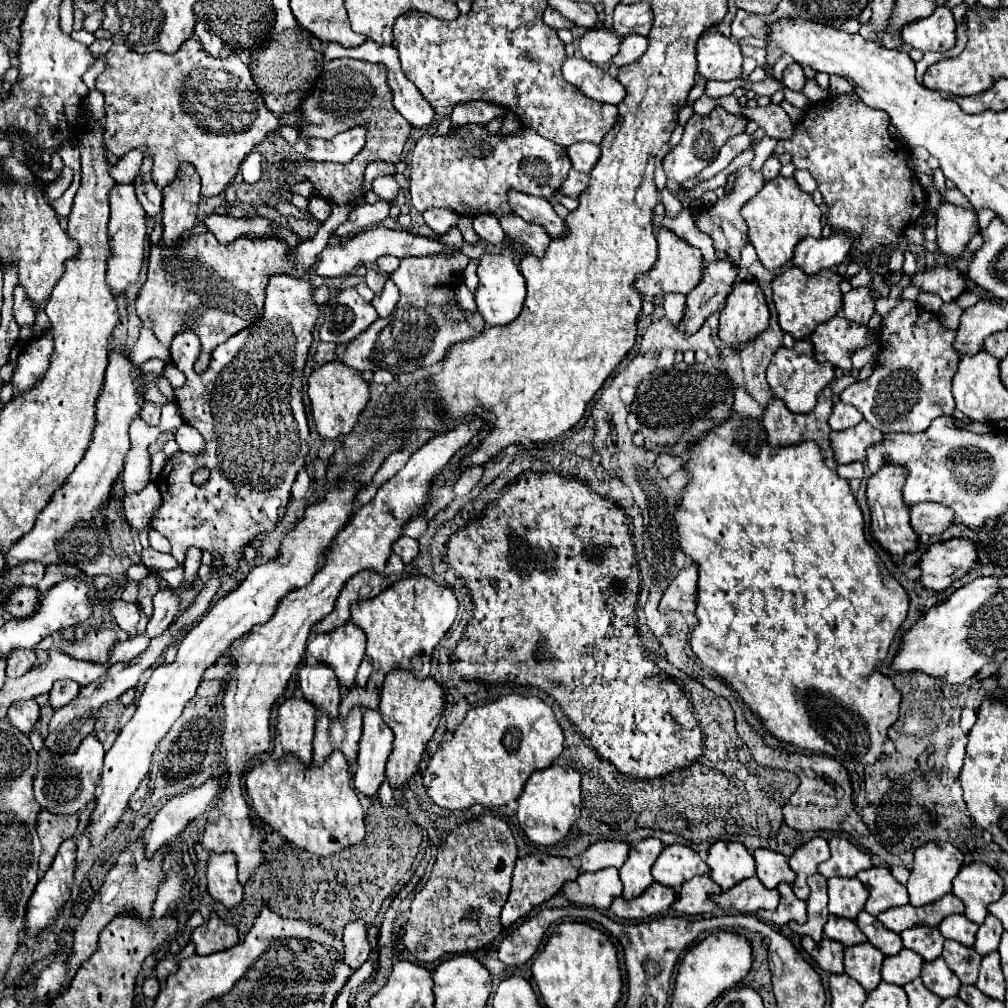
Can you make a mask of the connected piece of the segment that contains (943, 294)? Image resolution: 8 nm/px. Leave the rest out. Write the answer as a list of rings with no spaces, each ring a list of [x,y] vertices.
[[[951,265],[919,271],[911,283],[921,287],[921,291],[937,293],[943,301],[953,301],[967,289],[961,271]]]

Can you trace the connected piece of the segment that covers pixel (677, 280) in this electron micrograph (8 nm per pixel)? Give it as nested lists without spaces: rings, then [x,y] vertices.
[[[659,229],[657,241],[659,241],[659,259],[647,273],[637,277],[635,287],[639,289],[641,295],[689,293],[701,281],[701,275],[703,275],[703,269],[705,269],[699,249],[687,245],[683,239],[675,237],[675,233],[671,233],[669,229]]]

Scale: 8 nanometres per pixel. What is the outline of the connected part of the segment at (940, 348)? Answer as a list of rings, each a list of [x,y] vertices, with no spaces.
[[[903,299],[883,317],[879,345],[881,353],[875,371],[867,381],[849,385],[839,397],[843,403],[857,407],[865,421],[883,433],[921,433],[935,417],[951,415],[955,399],[951,395],[951,379],[957,371],[959,353],[955,349],[957,329],[943,327],[939,315],[929,313],[917,301]]]

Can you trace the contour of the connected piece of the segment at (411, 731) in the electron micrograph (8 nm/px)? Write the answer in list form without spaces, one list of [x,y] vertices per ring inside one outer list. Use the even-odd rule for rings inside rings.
[[[395,669],[385,677],[379,711],[383,715],[383,721],[391,727],[395,735],[393,753],[389,755],[389,761],[387,761],[387,779],[393,787],[399,787],[417,771],[425,745],[433,737],[439,725],[437,719],[441,717],[441,711],[443,711],[443,689],[433,677],[427,677],[421,681],[413,677],[413,673]]]

